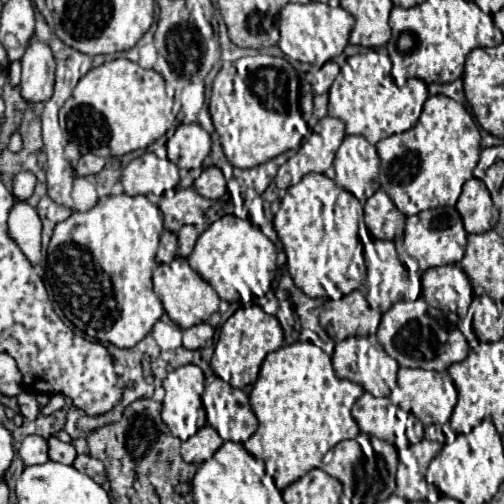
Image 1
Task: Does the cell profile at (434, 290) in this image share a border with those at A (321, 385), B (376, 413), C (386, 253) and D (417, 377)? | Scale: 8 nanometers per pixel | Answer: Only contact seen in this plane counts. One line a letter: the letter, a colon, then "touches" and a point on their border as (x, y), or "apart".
A: apart
B: apart
C: touches (421, 282)
D: apart

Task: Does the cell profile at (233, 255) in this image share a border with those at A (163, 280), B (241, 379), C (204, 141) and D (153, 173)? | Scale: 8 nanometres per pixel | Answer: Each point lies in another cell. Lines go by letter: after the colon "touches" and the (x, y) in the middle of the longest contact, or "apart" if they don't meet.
A: touches (202, 278)
B: touches (251, 304)
C: apart
D: apart

